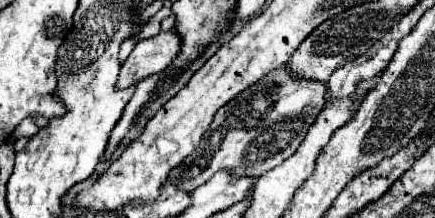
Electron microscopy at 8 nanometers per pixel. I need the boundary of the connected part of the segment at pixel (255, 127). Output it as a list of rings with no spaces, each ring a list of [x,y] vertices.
[[[286,68],[270,70],[258,84],[246,88],[224,108],[218,110],[214,122],[206,130],[210,134],[210,148],[202,142],[178,168],[172,170],[168,182],[192,192],[218,170],[232,170],[234,176],[258,178],[290,158],[302,144],[310,120],[314,124],[318,112],[326,104],[326,84],[320,80],[298,80]]]

